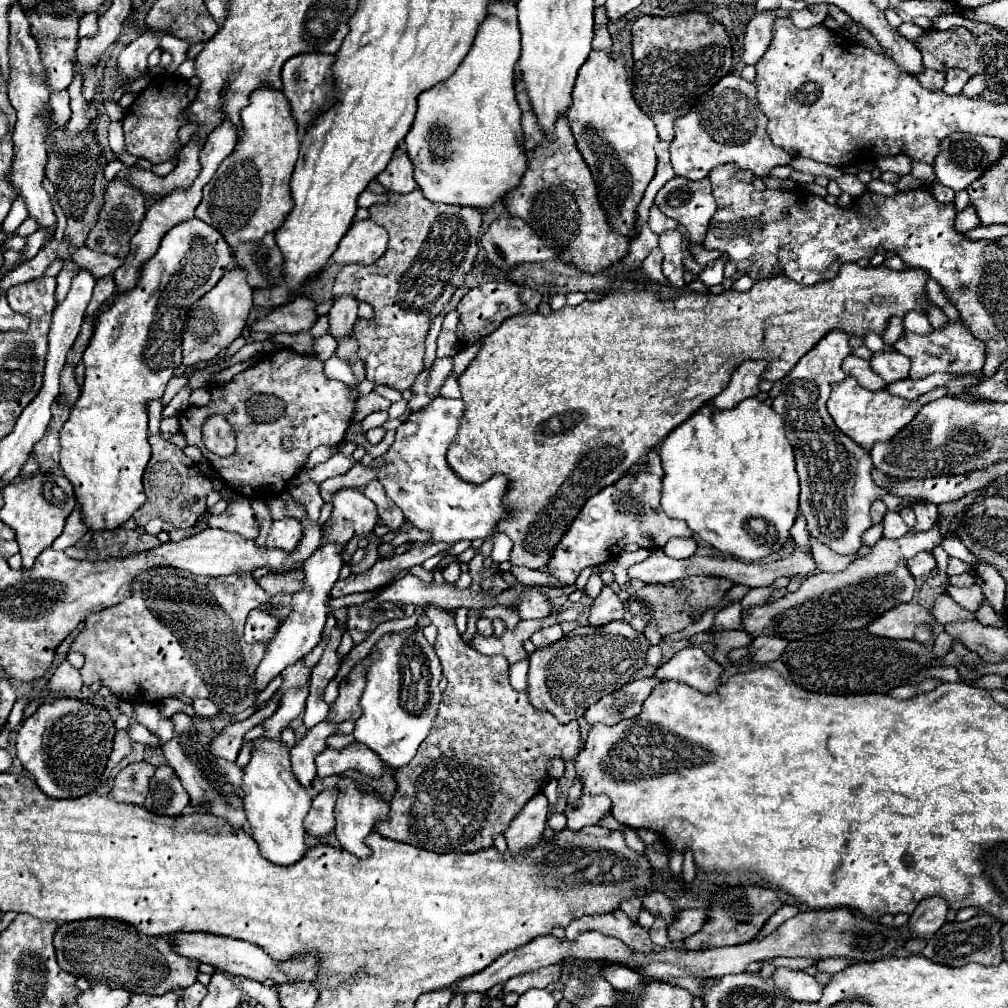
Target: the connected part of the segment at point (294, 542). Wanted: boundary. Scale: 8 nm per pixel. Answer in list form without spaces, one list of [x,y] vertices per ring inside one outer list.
[[[295,518],[277,520],[271,526],[271,532],[267,536],[267,546],[283,548],[283,550],[295,550],[303,538],[303,526]]]

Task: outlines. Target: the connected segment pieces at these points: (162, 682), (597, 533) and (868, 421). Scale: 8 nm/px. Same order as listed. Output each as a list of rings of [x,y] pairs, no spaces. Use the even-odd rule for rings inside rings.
[[[173,568],[143,570],[133,580],[129,600],[89,614],[85,618],[83,630],[71,642],[71,650],[85,656],[85,664],[81,668],[81,678],[85,686],[101,682],[115,696],[131,704],[159,704],[165,698],[183,694],[193,700],[209,698],[221,708],[221,712],[233,716],[245,712],[247,708],[261,710],[263,704],[257,704],[259,690],[255,688],[255,670],[257,664],[263,660],[269,642],[247,644],[243,640],[243,626],[247,614],[253,608],[267,610],[273,618],[279,618],[279,624],[283,624],[291,614],[291,596],[277,594],[275,602],[269,600],[271,594],[267,594],[249,572],[205,578],[187,574],[187,570]]]
[[[653,448],[637,474],[623,476],[619,482],[607,486],[599,494],[591,496],[587,504],[583,504],[581,512],[577,514],[563,540],[551,554],[551,562],[547,564],[549,572],[561,584],[575,584],[579,572],[585,566],[595,566],[613,560],[629,542],[635,542],[647,550],[657,550],[663,548],[671,538],[691,538],[693,532],[683,520],[673,520],[663,512],[659,504],[661,482],[661,460],[657,450]]]
[[[847,376],[843,382],[835,384],[831,388],[831,396],[827,400],[827,410],[831,414],[831,418],[835,420],[835,424],[851,438],[855,440],[861,448],[865,450],[871,450],[875,442],[887,442],[891,440],[903,426],[907,426],[913,416],[929,402],[933,400],[939,400],[947,396],[947,388],[935,388],[915,400],[903,400],[899,396],[893,396],[889,394],[887,390],[877,390],[877,392],[871,392],[871,390],[865,390],[863,386],[859,386],[859,382],[851,376]]]

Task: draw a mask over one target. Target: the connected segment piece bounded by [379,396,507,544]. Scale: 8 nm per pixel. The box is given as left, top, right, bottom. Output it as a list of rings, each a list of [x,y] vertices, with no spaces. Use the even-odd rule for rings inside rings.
[[[437,396],[427,408],[419,410],[417,414],[413,414],[407,422],[403,422],[397,428],[395,442],[387,450],[389,466],[379,468],[379,482],[385,486],[387,494],[397,502],[397,506],[403,510],[405,518],[417,530],[431,534],[431,544],[435,544],[435,542],[455,544],[459,540],[487,538],[487,534],[491,534],[491,530],[497,526],[497,522],[505,516],[503,514],[505,510],[501,504],[503,494],[507,492],[507,478],[505,476],[493,476],[479,486],[467,484],[453,474],[453,470],[449,468],[449,464],[445,460],[445,452],[453,444],[453,438],[457,438],[457,434],[459,434],[459,424],[461,424],[463,414],[465,414],[465,402],[461,398],[449,400],[449,398]]]

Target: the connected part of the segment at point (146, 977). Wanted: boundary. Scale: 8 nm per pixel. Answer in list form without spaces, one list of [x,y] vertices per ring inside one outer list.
[[[87,918],[59,926],[55,932],[57,962],[63,970],[77,978],[85,978],[91,984],[107,984],[141,994],[165,994],[167,990],[183,990],[195,984],[199,962],[177,954],[173,938],[159,936],[151,938],[139,934],[139,930],[121,920],[109,918]]]

